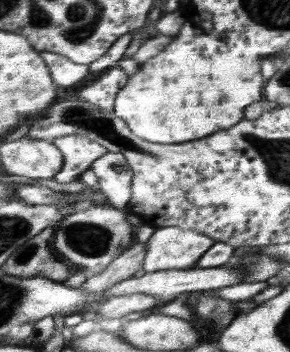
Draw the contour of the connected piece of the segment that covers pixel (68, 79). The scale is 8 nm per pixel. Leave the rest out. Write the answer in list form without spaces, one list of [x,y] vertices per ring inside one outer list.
[[[43,51],[41,57],[49,65],[53,83],[61,85],[61,87],[75,85],[77,81],[81,81],[90,71],[90,65],[75,63],[69,58],[58,55],[57,53]]]

